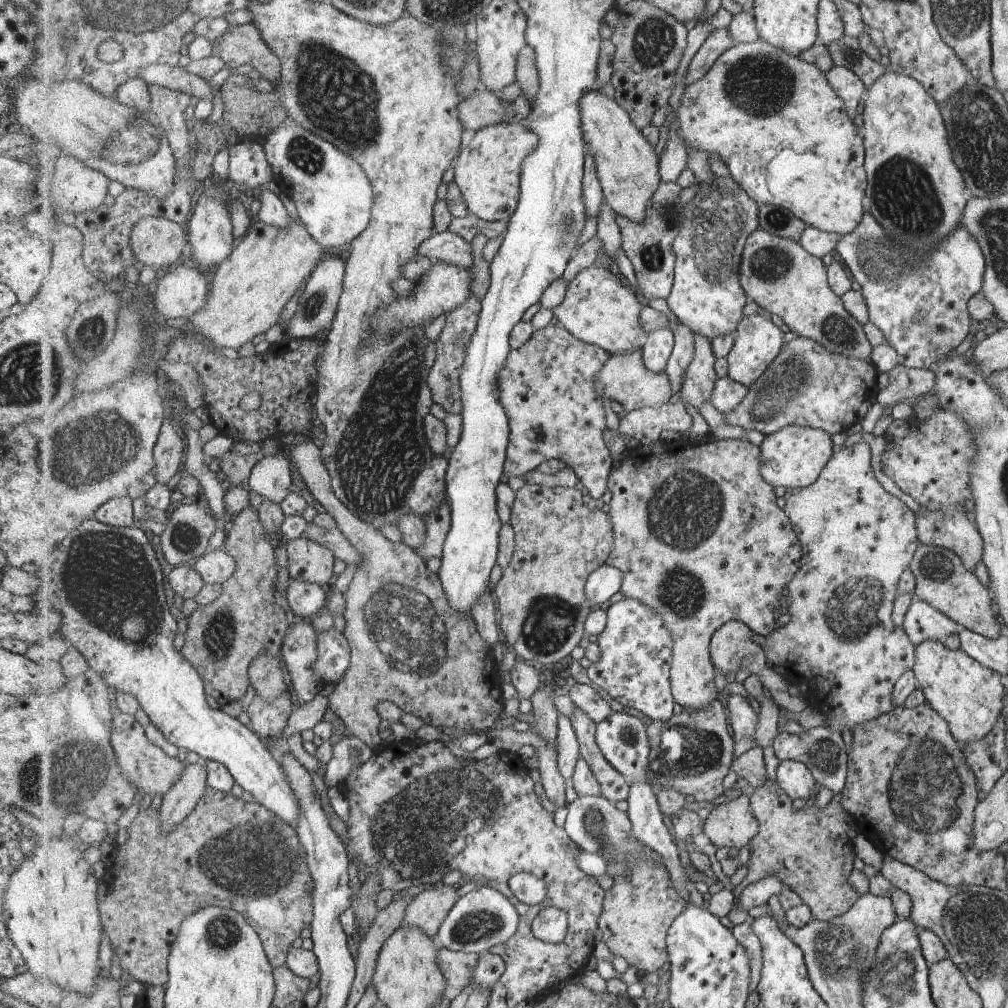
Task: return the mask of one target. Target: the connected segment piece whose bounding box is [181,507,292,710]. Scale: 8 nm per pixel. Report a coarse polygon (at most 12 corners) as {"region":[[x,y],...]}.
{"region":[[258,509],[224,547],[236,573],[190,616],[181,648],[221,710],[292,622]]}

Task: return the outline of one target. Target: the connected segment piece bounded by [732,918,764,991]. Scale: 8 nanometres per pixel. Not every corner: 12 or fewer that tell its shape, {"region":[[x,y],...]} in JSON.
{"region":[[753,918],[732,928],[752,962],[750,990],[757,990],[764,967],[762,942]]}

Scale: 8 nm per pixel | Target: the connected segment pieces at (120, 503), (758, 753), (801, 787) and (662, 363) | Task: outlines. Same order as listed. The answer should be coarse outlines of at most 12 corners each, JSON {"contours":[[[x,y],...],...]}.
{"contours":[[[117,496],[94,514],[111,527],[138,525],[134,498]],[[763,748],[735,758],[732,771],[740,784],[755,789],[768,779]],[[795,759],[780,761],[776,780],[793,800],[809,798],[812,770]],[[674,331],[650,332],[643,346],[648,369],[665,373]]]}

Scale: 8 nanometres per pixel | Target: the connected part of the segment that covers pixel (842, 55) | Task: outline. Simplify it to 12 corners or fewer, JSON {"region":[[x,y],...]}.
{"region":[[843,35],[827,48],[837,67],[854,70],[870,89],[887,68]]}

